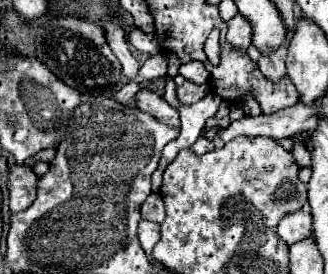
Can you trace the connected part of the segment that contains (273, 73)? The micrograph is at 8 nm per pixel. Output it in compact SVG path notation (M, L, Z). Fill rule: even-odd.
M283 45L281 49L275 51L275 55L265 55L257 61L261 73L265 75L265 79L269 79L271 83L279 83L287 73L285 73L285 55L287 55L287 45Z

